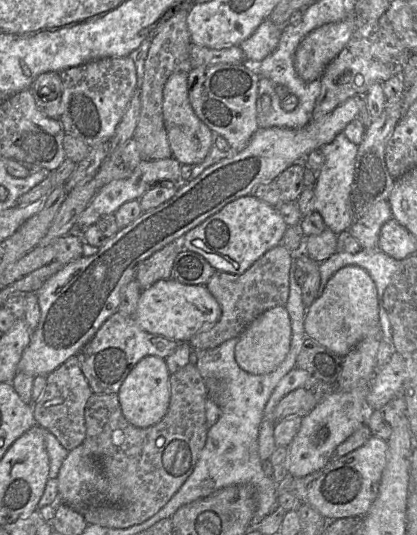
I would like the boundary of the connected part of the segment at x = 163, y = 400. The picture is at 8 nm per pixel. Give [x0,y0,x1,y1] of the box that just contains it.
[117,356,170,428]

